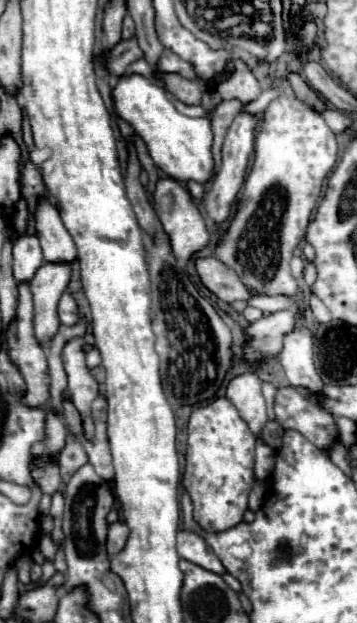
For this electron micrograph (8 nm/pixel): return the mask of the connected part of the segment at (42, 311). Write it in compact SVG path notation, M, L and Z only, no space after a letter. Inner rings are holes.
M43 264L39 272L31 280L31 292L35 302L35 338L37 342L49 344L57 330L59 330L59 318L57 318L57 302L61 294L67 290L67 284L71 280L71 266L69 264Z

